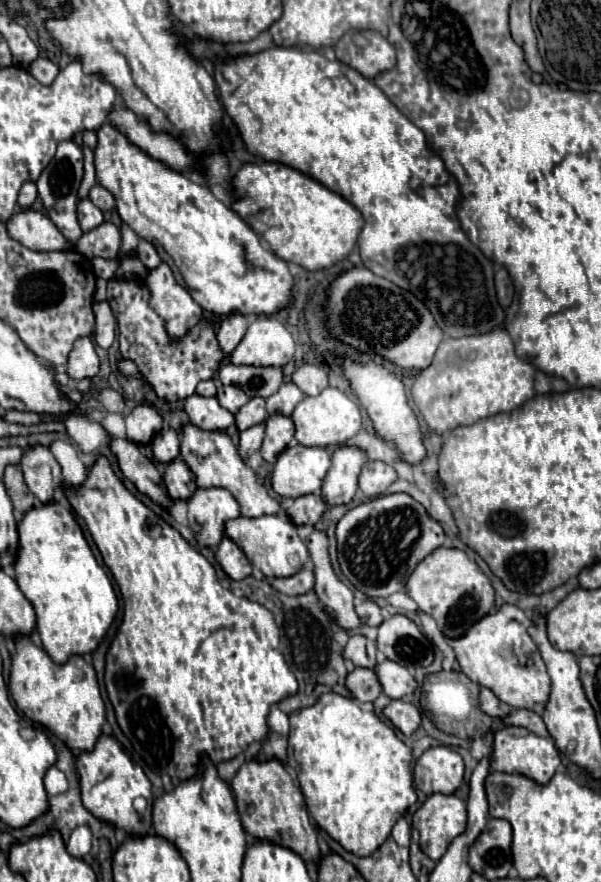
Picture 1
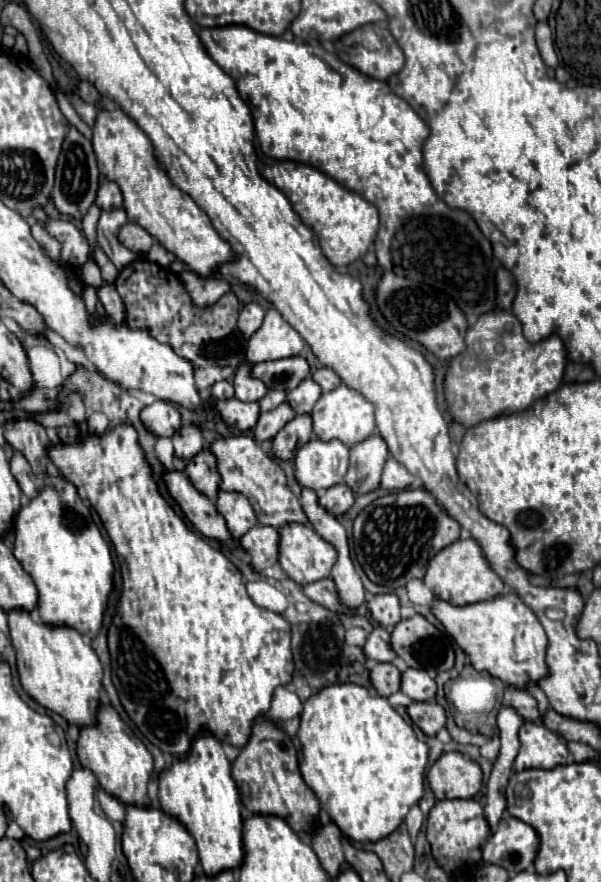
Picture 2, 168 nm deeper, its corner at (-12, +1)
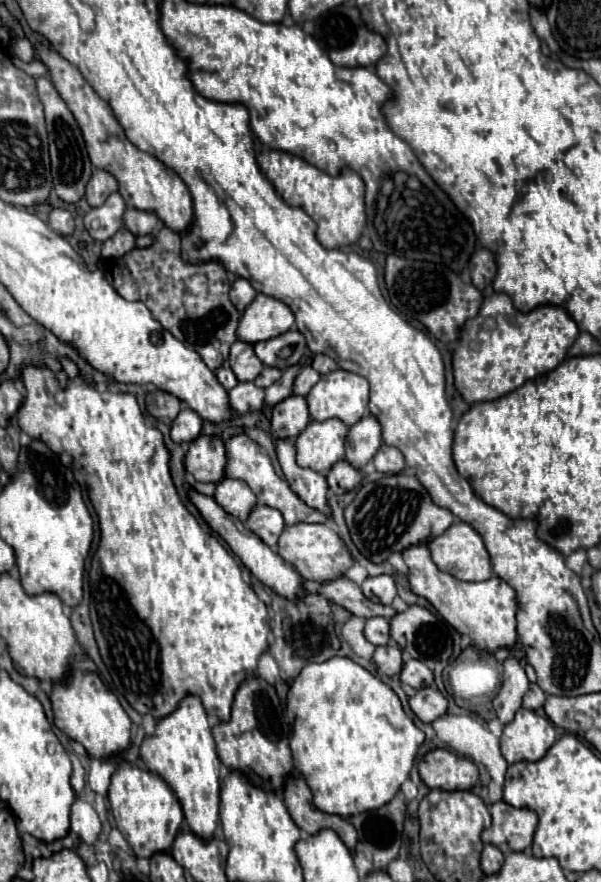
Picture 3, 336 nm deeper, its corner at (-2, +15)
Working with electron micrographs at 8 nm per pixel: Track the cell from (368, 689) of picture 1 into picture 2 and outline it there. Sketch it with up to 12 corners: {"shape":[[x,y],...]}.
{"shape":[[377,663],[369,681],[377,695],[389,697],[401,687],[401,671]]}

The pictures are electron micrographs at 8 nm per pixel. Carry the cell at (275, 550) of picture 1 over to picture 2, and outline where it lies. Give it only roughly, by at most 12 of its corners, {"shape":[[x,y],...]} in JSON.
{"shape":[[311,525],[279,529],[281,569],[299,585],[329,577],[337,551]]}

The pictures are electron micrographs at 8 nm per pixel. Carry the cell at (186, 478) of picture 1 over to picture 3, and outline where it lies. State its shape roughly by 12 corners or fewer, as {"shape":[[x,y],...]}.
{"shape":[[201,435],[185,455],[187,471],[203,483],[225,477],[225,443]]}

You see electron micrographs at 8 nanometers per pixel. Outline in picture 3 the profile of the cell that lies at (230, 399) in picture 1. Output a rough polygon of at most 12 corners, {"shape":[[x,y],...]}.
{"shape":[[245,341],[231,345],[229,365],[239,381],[253,381],[265,365]]}

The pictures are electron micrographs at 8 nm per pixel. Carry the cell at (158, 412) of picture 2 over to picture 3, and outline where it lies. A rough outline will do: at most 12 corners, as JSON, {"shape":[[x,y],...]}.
{"shape":[[171,393],[147,395],[147,411],[167,425],[181,409]]}

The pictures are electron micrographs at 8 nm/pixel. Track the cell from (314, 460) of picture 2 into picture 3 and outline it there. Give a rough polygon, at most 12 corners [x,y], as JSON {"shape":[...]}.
{"shape":[[311,421],[297,463],[317,473],[345,457],[347,425]]}

